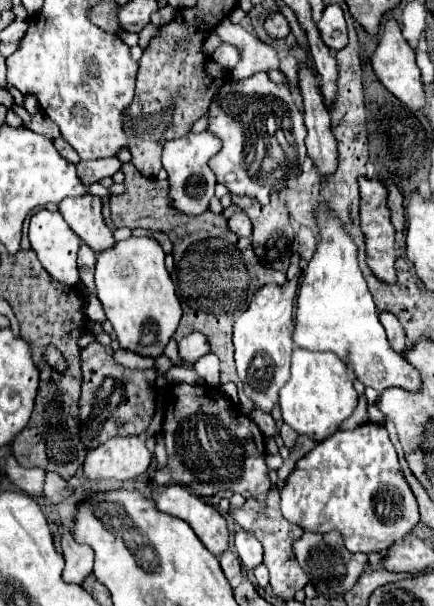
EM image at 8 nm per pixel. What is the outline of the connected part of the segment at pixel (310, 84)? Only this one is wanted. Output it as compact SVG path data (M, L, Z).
M300 64L300 92L304 96L304 124L308 128L306 148L308 156L314 160L322 174L330 174L336 168L336 144L330 132L330 112L324 108L320 88L316 84L314 72L308 64Z

